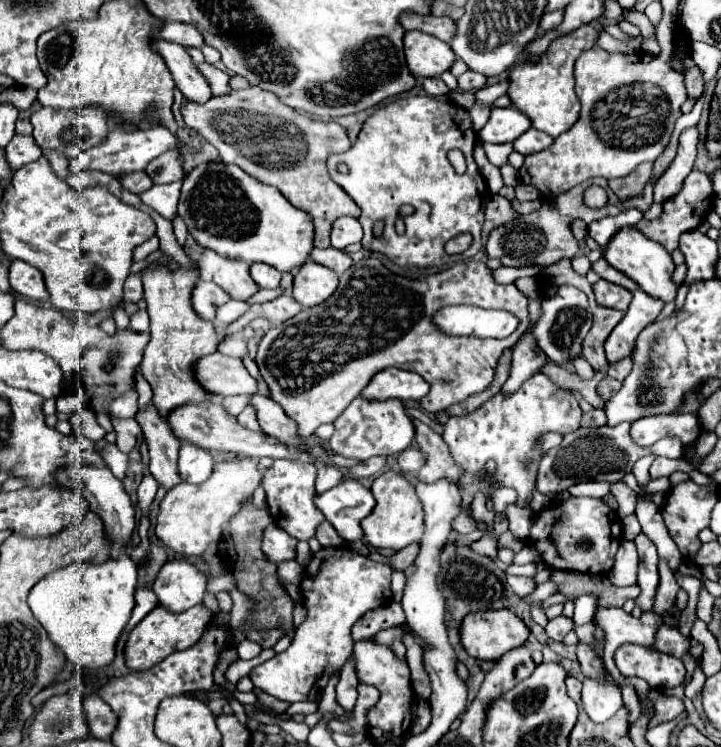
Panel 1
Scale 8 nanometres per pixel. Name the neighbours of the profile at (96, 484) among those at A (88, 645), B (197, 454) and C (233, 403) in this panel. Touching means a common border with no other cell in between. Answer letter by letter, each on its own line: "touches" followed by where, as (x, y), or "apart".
A: touches (118, 555)
B: apart
C: apart

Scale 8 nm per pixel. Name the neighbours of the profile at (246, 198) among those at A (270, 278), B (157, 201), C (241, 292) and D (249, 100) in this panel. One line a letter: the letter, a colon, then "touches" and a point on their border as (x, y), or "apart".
A: touches (268, 264)
B: touches (179, 196)
C: touches (225, 256)
D: touches (279, 191)

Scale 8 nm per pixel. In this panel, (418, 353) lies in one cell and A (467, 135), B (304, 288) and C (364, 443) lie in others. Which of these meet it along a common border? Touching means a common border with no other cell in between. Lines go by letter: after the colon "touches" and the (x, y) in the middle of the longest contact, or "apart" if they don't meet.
A: touches (459, 261)
B: touches (327, 298)
C: touches (345, 408)

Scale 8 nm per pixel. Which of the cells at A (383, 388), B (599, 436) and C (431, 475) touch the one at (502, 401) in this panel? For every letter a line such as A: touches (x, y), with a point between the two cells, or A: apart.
A: apart
B: touches (537, 470)
C: touches (453, 458)

